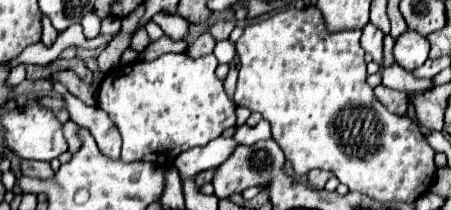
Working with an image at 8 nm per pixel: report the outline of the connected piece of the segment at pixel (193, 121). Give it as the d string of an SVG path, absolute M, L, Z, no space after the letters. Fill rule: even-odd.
M162 54L152 62L132 62L114 68L98 88L98 106L108 112L110 120L122 134L122 160L138 162L148 160L154 164L172 166L172 162L194 146L206 146L210 140L218 138L226 128L236 126L236 104L224 92L222 80L216 78L216 58L214 54L202 56L198 60L186 54Z

